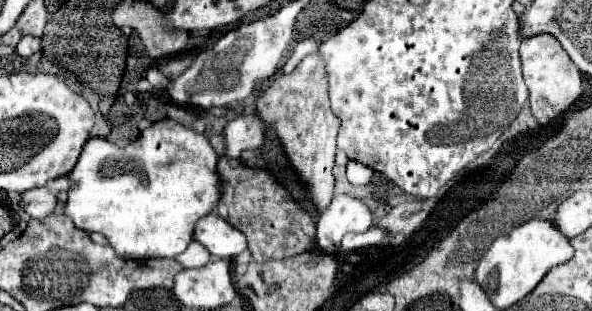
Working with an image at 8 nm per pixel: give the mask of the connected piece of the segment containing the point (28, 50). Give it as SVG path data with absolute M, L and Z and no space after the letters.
M24 36L18 46L16 46L16 54L22 56L22 58L28 58L32 56L34 52L38 52L42 46L40 46L40 38L34 38L34 36Z

